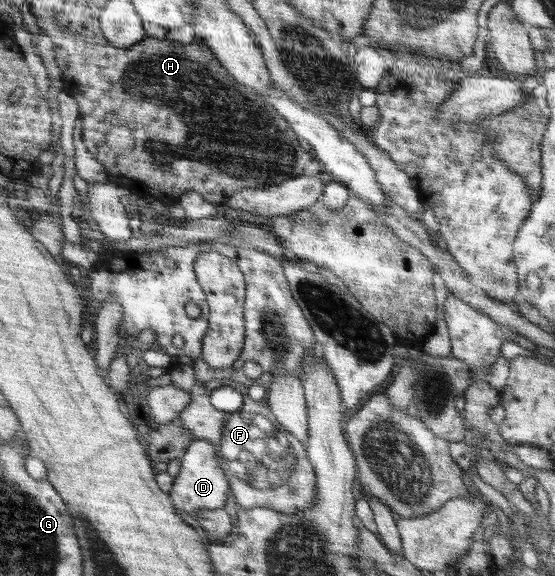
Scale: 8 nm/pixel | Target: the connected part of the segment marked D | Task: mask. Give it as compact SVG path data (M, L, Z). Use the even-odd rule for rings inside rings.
M195 439L187 447L182 456L181 468L177 478L174 479L174 487L171 489L171 500L174 500L175 508L181 508L189 515L201 509L221 508L227 500L230 484L223 474L223 463L217 462L214 444L208 440Z

